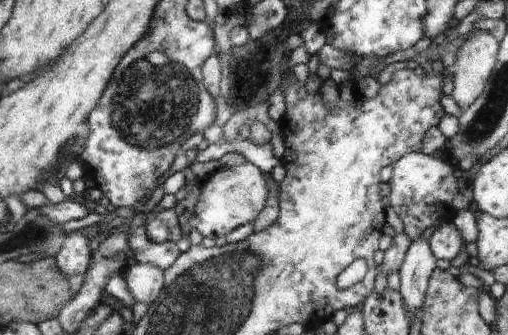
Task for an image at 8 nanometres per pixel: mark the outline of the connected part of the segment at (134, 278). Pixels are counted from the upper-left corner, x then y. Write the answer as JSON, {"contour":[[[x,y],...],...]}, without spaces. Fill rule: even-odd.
{"contour":[[[132,262],[123,271],[127,288],[136,302],[150,305],[166,284],[165,272],[154,264]]]}

